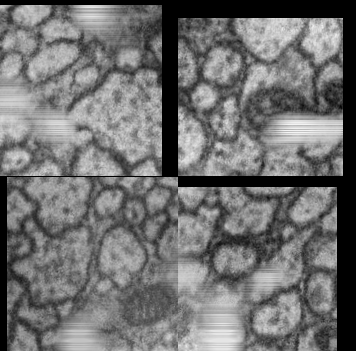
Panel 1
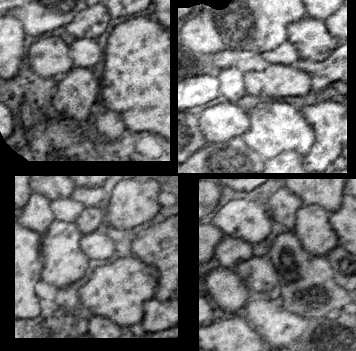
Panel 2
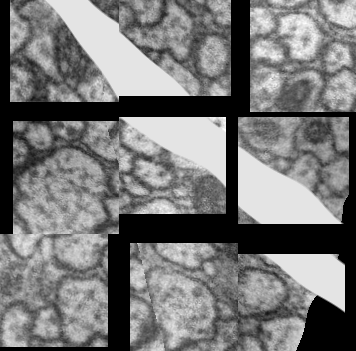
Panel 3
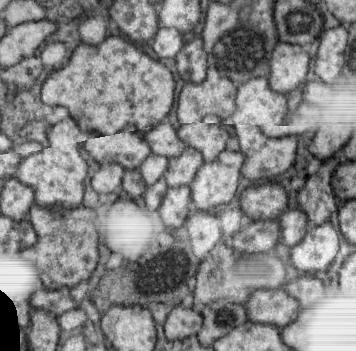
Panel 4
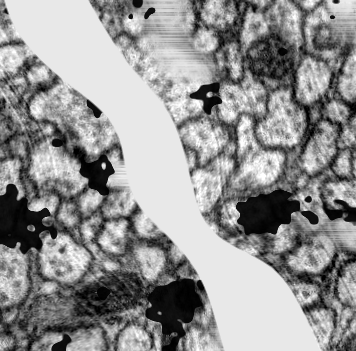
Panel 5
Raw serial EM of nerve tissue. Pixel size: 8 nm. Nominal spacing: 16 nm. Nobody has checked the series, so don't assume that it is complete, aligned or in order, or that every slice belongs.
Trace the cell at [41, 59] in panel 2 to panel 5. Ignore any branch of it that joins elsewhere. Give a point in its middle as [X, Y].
[220, 10]

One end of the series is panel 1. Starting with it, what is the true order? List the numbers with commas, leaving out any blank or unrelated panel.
1, 2, 3, 4, 5

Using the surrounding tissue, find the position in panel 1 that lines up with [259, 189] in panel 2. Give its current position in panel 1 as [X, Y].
[293, 346]

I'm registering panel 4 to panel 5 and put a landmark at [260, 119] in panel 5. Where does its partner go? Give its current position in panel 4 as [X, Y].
[227, 116]

